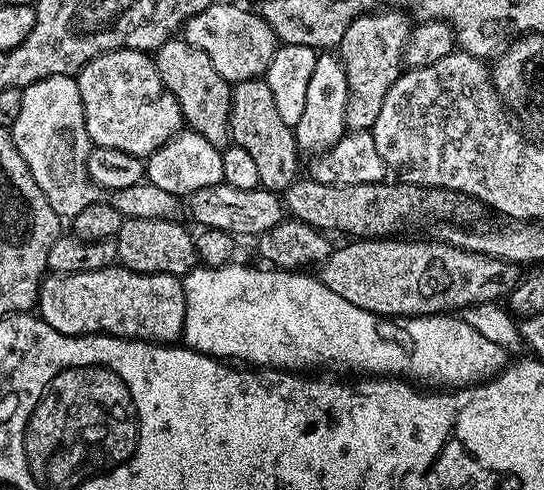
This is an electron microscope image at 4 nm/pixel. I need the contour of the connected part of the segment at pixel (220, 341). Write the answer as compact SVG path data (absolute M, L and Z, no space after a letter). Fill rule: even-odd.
M202 266L196 268L181 278L181 287L185 297L185 319L183 320L183 342L190 350L197 350L201 354L210 354L212 358L222 360L237 360L242 358L242 363L252 364L257 368L270 370L292 370L294 372L313 372L316 366L334 366L337 370L354 370L357 376L388 376L408 380L414 384L420 384L425 388L460 388L462 386L475 386L478 382L487 382L501 373L507 365L506 350L497 344L487 340L482 333L471 328L459 316L448 314L428 314L422 318L384 318L381 314L367 312L363 308L355 308L355 304L343 300L339 292L331 292L327 284L321 282L320 277L309 272L294 272L291 270L278 270L276 268L261 268L256 270L253 266Z

